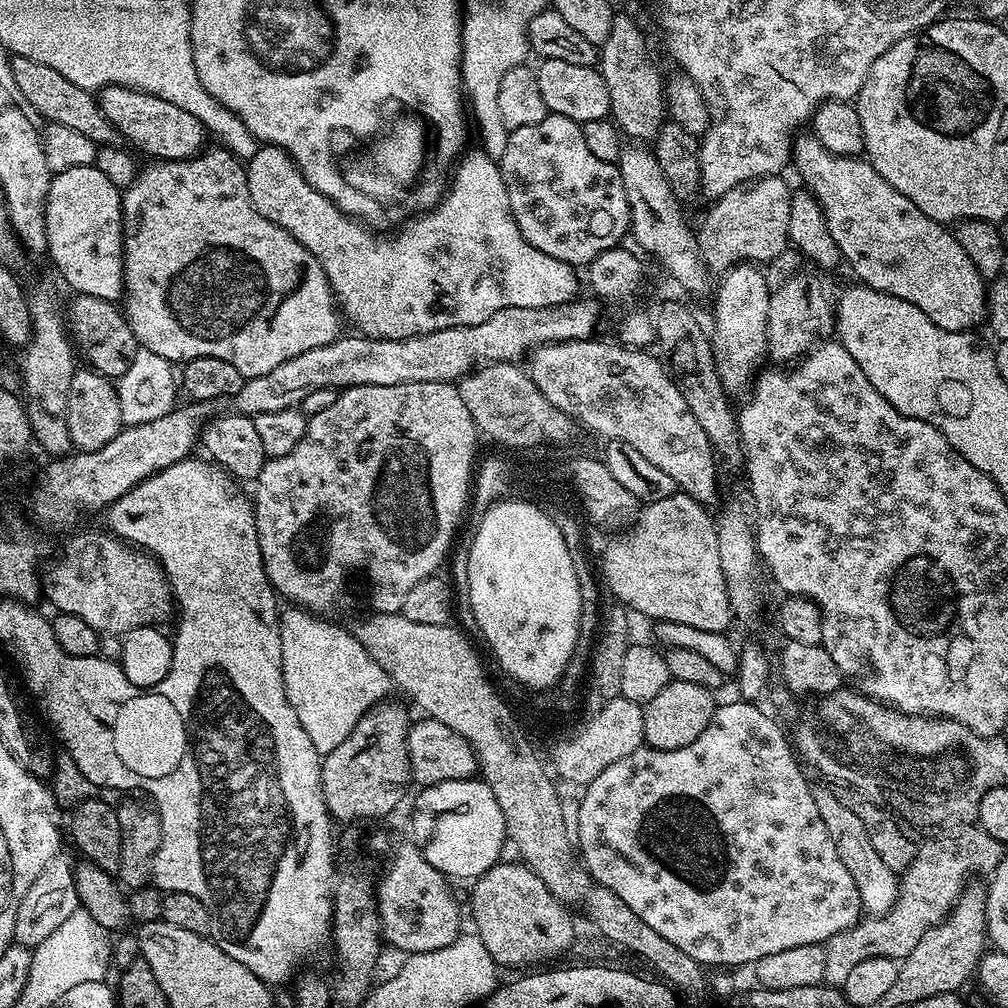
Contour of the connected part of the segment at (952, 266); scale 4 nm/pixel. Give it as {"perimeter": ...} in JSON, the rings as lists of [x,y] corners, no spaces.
{"perimeter":[[[811,134],[797,135],[792,145],[791,163],[804,179],[803,187],[822,206],[826,226],[830,226],[830,238],[838,246],[843,263],[852,267],[855,279],[869,288],[897,296],[910,302],[926,314],[926,318],[947,332],[966,332],[975,329],[975,324],[984,324],[988,314],[988,288],[980,272],[970,262],[966,250],[956,241],[955,231],[949,230],[934,218],[922,214],[906,194],[898,194],[886,178],[874,170],[867,159],[855,156],[839,156],[818,142]]]}

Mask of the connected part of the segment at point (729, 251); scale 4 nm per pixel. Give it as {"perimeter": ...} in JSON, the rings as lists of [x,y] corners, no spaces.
{"perimeter":[[[763,176],[760,180],[753,180],[738,188],[732,188],[726,194],[715,197],[712,209],[704,216],[700,228],[696,232],[696,245],[700,251],[700,258],[706,269],[723,274],[728,269],[741,262],[769,262],[790,248],[788,231],[790,230],[790,202],[793,189],[788,188],[784,178],[780,176]]]}

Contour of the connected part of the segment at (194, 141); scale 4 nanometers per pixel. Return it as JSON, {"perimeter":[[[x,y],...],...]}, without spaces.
{"perimeter":[[[109,84],[108,87],[99,89],[98,99],[102,114],[120,131],[121,137],[125,141],[129,140],[127,143],[133,149],[141,148],[146,155],[152,156],[148,158],[155,158],[157,161],[187,160],[189,156],[197,155],[205,147],[204,124],[198,122],[194,114],[186,114],[182,106],[166,102],[166,98],[140,92],[137,88]]]}

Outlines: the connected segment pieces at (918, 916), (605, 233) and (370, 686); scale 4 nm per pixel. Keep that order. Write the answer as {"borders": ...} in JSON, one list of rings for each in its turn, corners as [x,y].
{"borders":[[[[968,826],[957,832],[960,833],[956,837],[928,840],[917,847],[916,859],[899,877],[900,893],[896,904],[885,916],[862,918],[854,927],[834,934],[834,938],[824,944],[824,983],[828,987],[843,989],[846,977],[861,962],[866,962],[866,958],[890,958],[897,962],[905,960],[910,950],[922,942],[922,934],[946,919],[965,884],[975,877],[972,876],[975,872],[995,872],[998,862],[1006,855],[1005,845],[983,835],[976,826]]],[[[553,112],[534,126],[522,126],[509,131],[506,150],[498,157],[500,173],[510,194],[510,206],[518,222],[518,230],[542,254],[558,258],[573,266],[591,265],[594,258],[603,257],[630,232],[632,215],[622,186],[620,169],[615,163],[604,162],[586,146],[581,124]]],[[[288,606],[280,612],[280,633],[282,634],[282,678],[286,698],[290,698],[290,706],[294,706],[294,714],[298,714],[298,722],[302,722],[302,730],[310,734],[310,742],[314,742],[314,750],[327,754],[334,750],[348,737],[350,730],[376,703],[383,701],[390,689],[388,676],[366,654],[364,647],[356,641],[355,635],[336,624],[327,624],[324,618],[313,614],[299,606]]]]}

